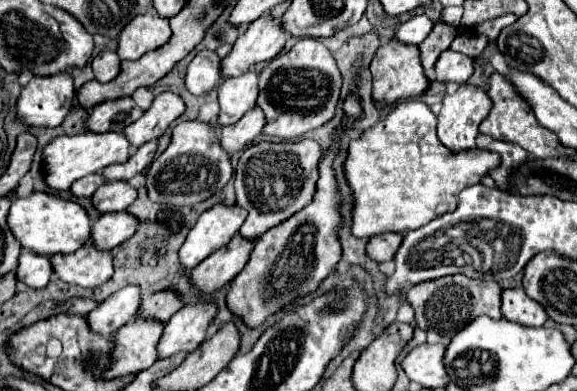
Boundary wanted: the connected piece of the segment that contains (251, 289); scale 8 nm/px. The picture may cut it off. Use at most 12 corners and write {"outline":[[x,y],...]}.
{"outline":[[322,156],[314,202],[260,236],[226,306],[250,328],[312,294],[342,256]]}

